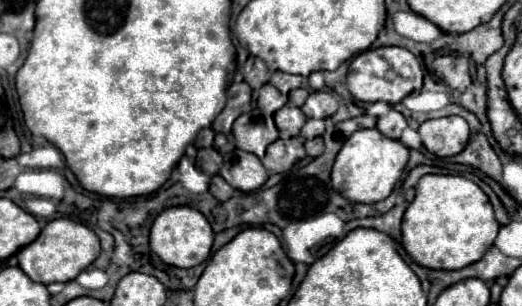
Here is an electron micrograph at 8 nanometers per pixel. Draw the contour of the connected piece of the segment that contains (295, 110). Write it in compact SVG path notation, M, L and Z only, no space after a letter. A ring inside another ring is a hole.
M287 103L285 107L281 107L277 113L275 113L275 125L279 129L279 137L281 139L291 139L291 137L297 137L303 123L307 121L307 117L303 115L303 111L291 103Z

